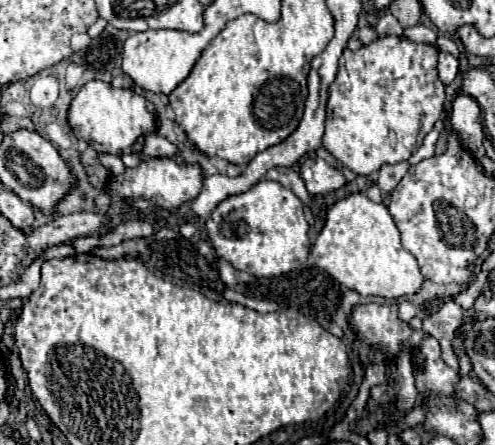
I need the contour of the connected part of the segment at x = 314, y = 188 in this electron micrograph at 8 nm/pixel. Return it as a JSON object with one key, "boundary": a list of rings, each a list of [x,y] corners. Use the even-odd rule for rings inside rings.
{"boundary":[[[307,158],[301,164],[301,178],[305,180],[307,192],[311,196],[331,194],[347,184],[345,174],[339,168],[327,164],[323,158]]]}

